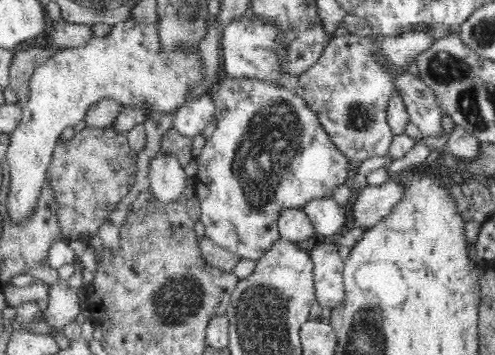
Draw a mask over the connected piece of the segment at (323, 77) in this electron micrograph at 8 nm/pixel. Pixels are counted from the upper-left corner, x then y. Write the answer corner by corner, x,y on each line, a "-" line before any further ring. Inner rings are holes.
413,31
393,38
376,35
372,38
358,37
348,32
334,35
321,52
317,62
309,70
301,72
295,95
307,103
317,115
319,127
329,135
329,141
349,161
350,181
367,158
385,156
393,133
387,125
386,108
393,92
393,77
371,59
373,52
382,52
394,64
409,67
421,50
432,46
432,38
423,31

